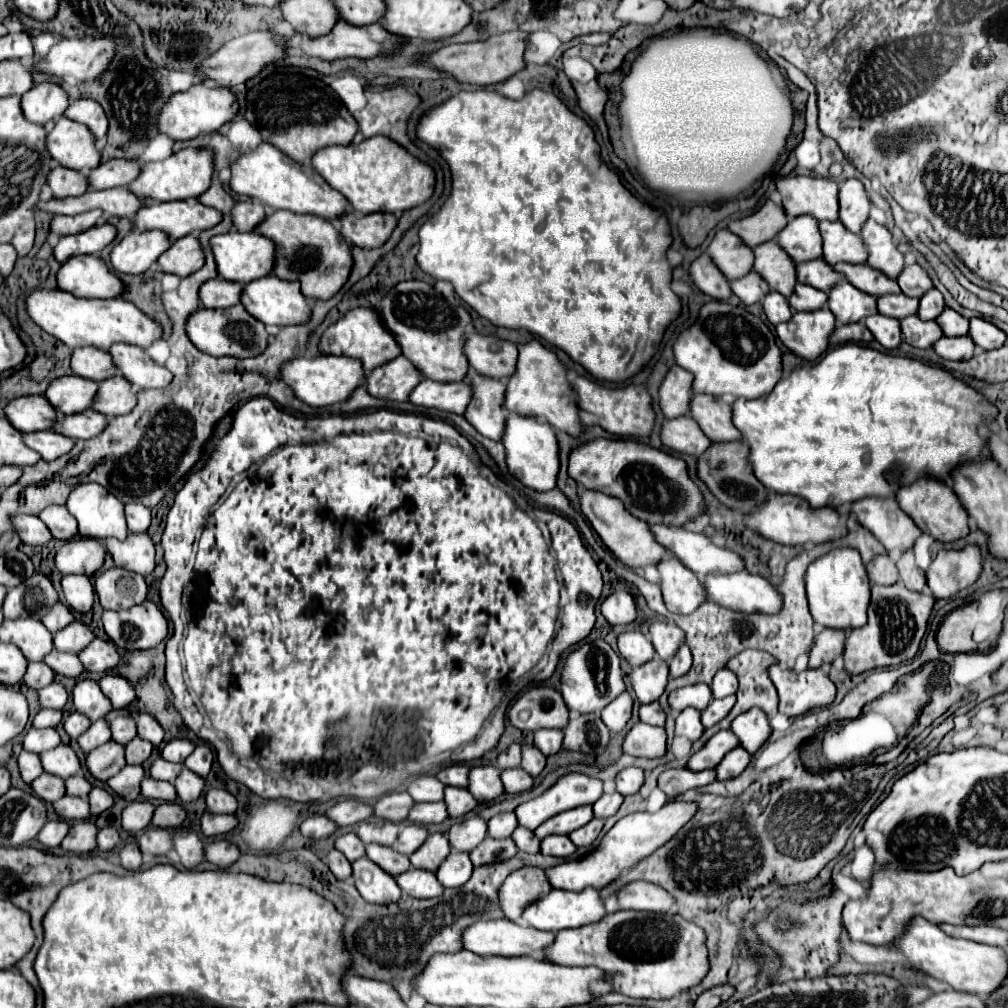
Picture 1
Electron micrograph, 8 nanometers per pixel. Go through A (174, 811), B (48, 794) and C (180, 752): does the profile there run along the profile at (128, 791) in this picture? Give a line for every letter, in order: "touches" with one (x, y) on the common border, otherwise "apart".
A: apart
B: apart
C: apart

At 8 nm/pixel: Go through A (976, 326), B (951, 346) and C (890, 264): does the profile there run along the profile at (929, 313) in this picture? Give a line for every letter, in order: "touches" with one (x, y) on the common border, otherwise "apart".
A: apart
B: apart
C: apart

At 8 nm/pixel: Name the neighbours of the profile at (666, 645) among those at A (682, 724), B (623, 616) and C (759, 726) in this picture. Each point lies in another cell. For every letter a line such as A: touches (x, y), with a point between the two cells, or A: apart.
A: apart
B: apart
C: apart

